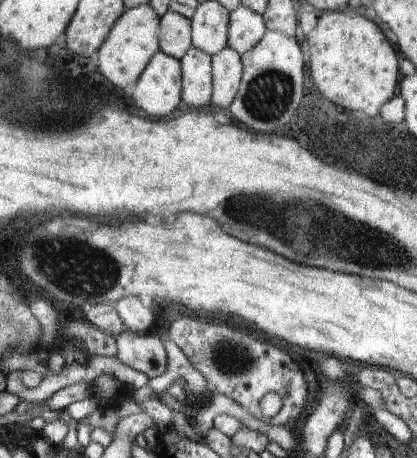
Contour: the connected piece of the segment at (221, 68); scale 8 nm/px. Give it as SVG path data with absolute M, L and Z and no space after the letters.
M227 46L219 54L213 55L212 104L221 108L231 108L240 91L243 75L244 64L240 52Z

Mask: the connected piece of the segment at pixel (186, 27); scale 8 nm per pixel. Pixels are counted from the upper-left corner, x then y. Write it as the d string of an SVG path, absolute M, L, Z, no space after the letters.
M170 10L161 18L160 50L182 60L192 46L192 19Z

